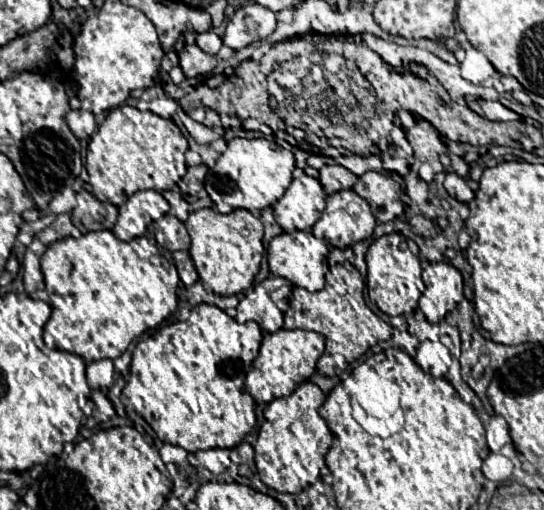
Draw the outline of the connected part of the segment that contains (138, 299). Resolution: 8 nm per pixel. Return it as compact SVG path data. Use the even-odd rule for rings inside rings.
M110 230L88 232L88 234L82 234L82 236L78 236L78 238L68 236L68 238L64 238L64 240L52 242L52 244L46 248L46 252L44 252L42 258L40 258L40 268L42 268L46 292L48 292L50 304L52 304L52 316L50 316L50 320L46 322L43 328L34 326L36 330L42 330L42 346L46 346L48 350L66 350L66 352L78 354L78 356L82 356L86 362L94 362L94 360L100 360L100 358L118 358L118 356L128 348L128 344L130 344L134 338L138 338L138 336L140 336L142 332L146 332L148 328L154 328L154 326L158 326L160 322L164 322L164 320L166 320L174 310L177 310L178 307L179 297L177 291L180 278L177 268L172 262L169 262L160 254L156 243L148 237L138 237L130 242L124 242L118 240ZM164 272L170 272L170 274L174 276L174 280L166 280L166 278L162 276Z

